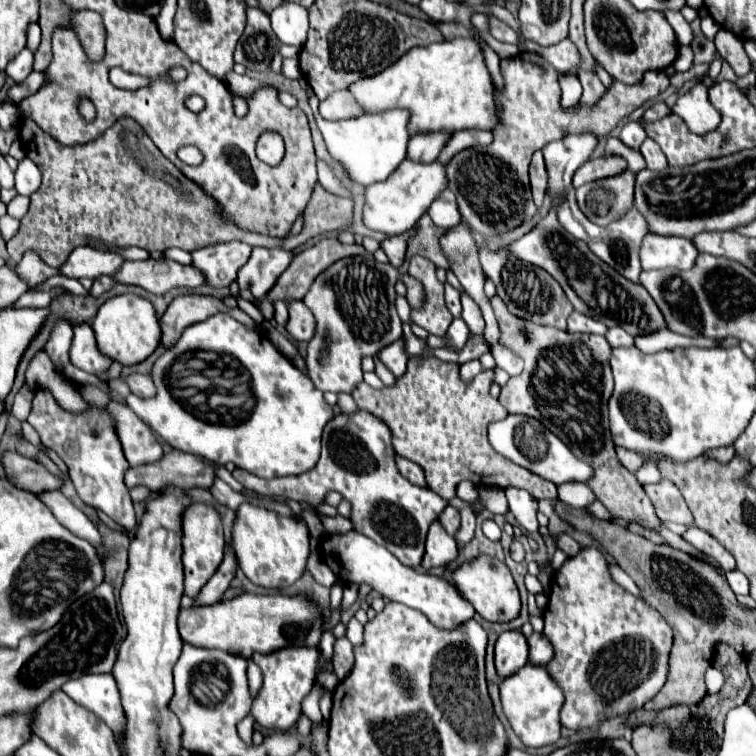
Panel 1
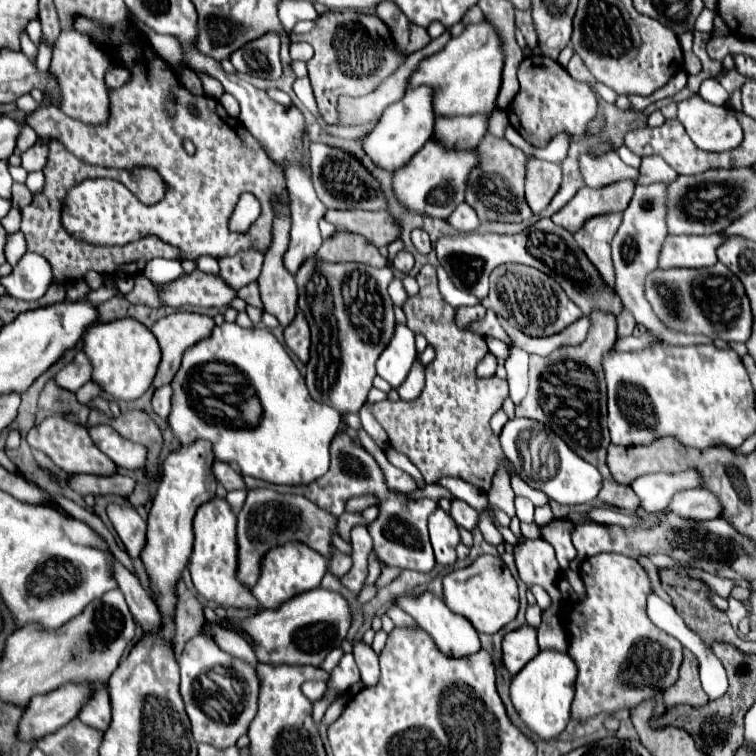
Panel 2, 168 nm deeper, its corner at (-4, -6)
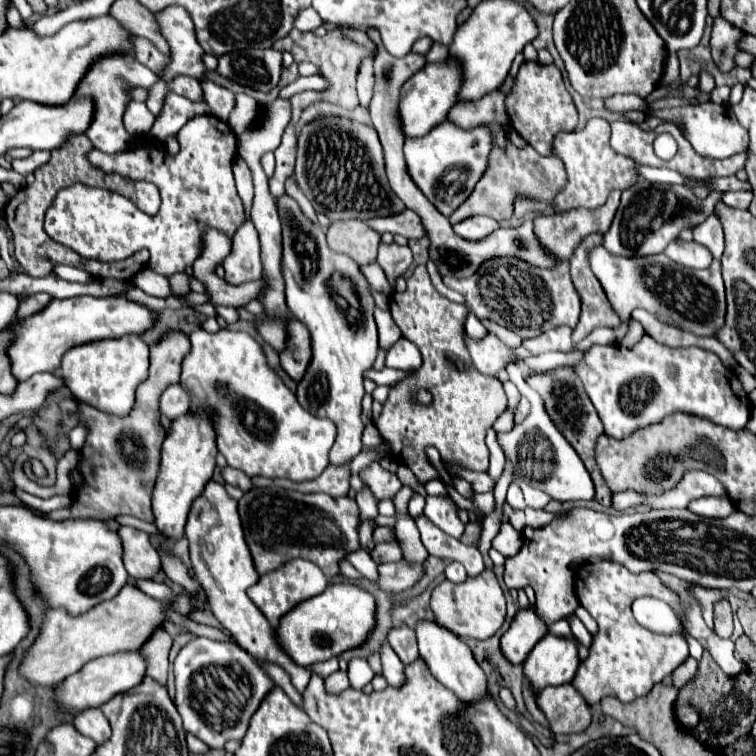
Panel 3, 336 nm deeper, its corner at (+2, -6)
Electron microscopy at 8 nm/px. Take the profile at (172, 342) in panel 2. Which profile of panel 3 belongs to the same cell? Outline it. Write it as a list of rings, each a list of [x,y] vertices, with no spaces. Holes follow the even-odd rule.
[[[168,330],[160,342],[150,346],[150,376],[138,386],[136,390],[136,404],[130,410],[128,416],[114,416],[102,410],[96,410],[88,404],[80,404],[82,416],[80,420],[88,424],[90,432],[86,436],[86,442],[82,446],[82,468],[80,472],[84,474],[84,488],[74,494],[74,504],[70,508],[64,510],[54,510],[54,512],[36,512],[38,516],[46,516],[46,518],[54,518],[54,520],[66,520],[66,518],[96,518],[96,520],[108,520],[114,518],[118,514],[128,514],[128,516],[136,516],[140,520],[152,522],[152,510],[150,510],[150,498],[152,498],[152,488],[156,482],[156,474],[158,474],[158,464],[160,464],[160,446],[164,442],[164,428],[160,424],[160,412],[158,412],[158,398],[164,392],[166,386],[170,384],[178,384],[180,378],[180,364],[182,358],[190,352],[190,338],[188,334],[184,334],[182,330]]]

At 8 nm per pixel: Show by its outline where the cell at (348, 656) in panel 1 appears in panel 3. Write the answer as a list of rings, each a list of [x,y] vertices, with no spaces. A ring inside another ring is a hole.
[[[338,670],[334,674],[330,674],[326,680],[324,680],[324,686],[330,694],[340,694],[344,690],[350,688],[350,682],[348,682],[348,674],[344,670]]]

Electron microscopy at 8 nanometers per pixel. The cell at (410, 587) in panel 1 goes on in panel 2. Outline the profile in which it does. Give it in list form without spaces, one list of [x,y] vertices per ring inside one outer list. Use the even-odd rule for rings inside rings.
[[[424,592],[418,598],[400,598],[398,606],[402,610],[406,610],[418,622],[418,626],[434,640],[434,644],[438,646],[438,650],[442,654],[454,656],[454,658],[466,658],[466,656],[476,654],[480,650],[478,632],[474,630],[474,626],[464,616],[458,616],[458,614],[450,612],[442,598],[438,598],[438,596],[430,594],[430,592]]]

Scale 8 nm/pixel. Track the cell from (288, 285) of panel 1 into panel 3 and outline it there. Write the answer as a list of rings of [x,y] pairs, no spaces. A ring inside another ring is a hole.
[[[340,220],[332,222],[326,232],[326,242],[334,252],[346,254],[360,266],[376,262],[378,256],[378,234],[368,228],[362,220]]]

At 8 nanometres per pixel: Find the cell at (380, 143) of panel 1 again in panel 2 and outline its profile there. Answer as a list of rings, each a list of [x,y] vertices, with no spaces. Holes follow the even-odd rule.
[[[418,86],[418,88],[410,88],[406,90],[404,98],[390,104],[382,116],[380,122],[376,124],[376,128],[362,138],[364,150],[366,154],[384,170],[398,170],[402,168],[434,134],[434,106],[432,106],[432,90],[428,86]]]

